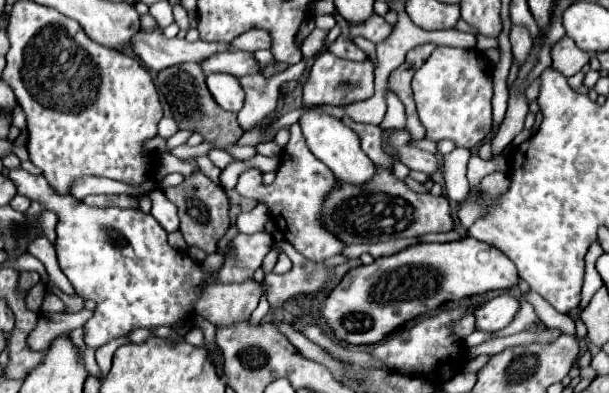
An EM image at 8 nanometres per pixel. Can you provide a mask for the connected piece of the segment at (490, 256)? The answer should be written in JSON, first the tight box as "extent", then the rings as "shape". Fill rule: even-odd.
{"extent":[321,236,517,344],"shape":[[[467,236],[445,244],[413,244],[393,256],[383,256],[369,266],[351,270],[323,300],[321,316],[339,340],[347,344],[377,344],[409,320],[429,314],[445,302],[509,290],[517,282],[515,264],[501,250],[475,238]]]}

